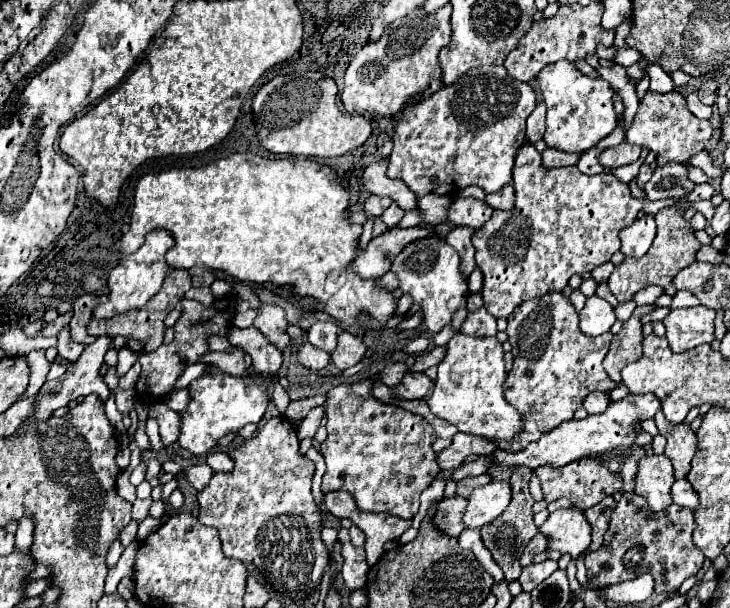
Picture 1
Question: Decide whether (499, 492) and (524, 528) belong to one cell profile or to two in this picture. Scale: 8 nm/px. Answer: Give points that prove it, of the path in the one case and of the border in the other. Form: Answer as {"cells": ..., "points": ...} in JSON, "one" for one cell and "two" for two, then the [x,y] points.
{"cells":"two","points":[[481,529],[496,520],[506,510],[508,504],[510,504],[511,486],[509,480]]}

